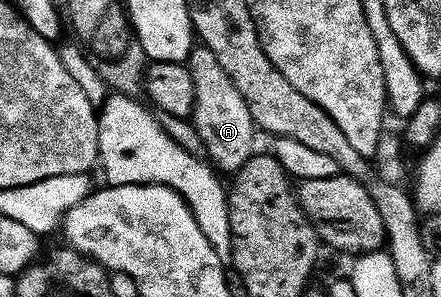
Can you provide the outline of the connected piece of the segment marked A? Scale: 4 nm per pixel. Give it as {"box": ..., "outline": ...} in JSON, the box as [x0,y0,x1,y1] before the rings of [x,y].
{"box":[185,45,257,172],"outline":[[[196,45],[185,65],[193,80],[193,108],[189,121],[201,140],[202,153],[216,171],[234,172],[241,169],[256,149],[255,134],[257,135],[255,121],[253,116],[249,116],[249,108],[245,104],[245,96],[237,92],[233,80],[225,76],[225,68],[217,64],[213,52],[209,52],[207,46]]]}

